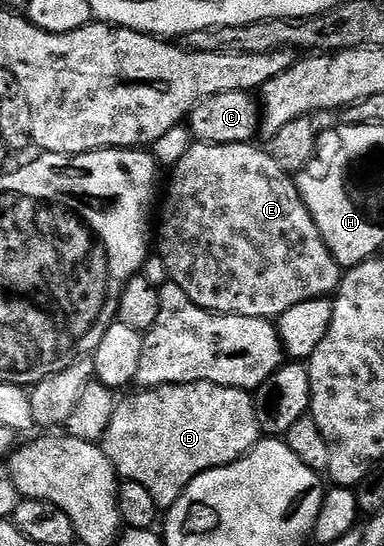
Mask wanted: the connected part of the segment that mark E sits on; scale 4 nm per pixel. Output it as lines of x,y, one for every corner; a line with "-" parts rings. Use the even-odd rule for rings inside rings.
193,142
190,149
186,149
186,153
181,159
177,159
171,168
172,180
168,183
168,196
164,199
164,208
160,211
160,248
158,254
160,260
166,265
168,277
171,282
178,285
178,289
182,289
182,293
186,293
186,297
190,297
190,301
194,301
194,305
198,305
207,311
213,311
219,315
241,315
242,317
258,317
259,319
277,320
282,313
286,313
286,309
290,309
293,305
298,305
298,301
306,301
307,299
323,299
331,296
336,288
340,286
342,278
342,268
336,264
336,258
330,253
330,249
326,245
326,241
322,241
322,235
318,233
318,227
314,225
314,217
310,217
310,213
306,209
306,205
302,201
300,194
296,189
295,178
289,172
282,169
282,165
278,165
278,161
274,161
274,157
264,148
256,147
252,143
235,143
234,145
214,145
213,143

